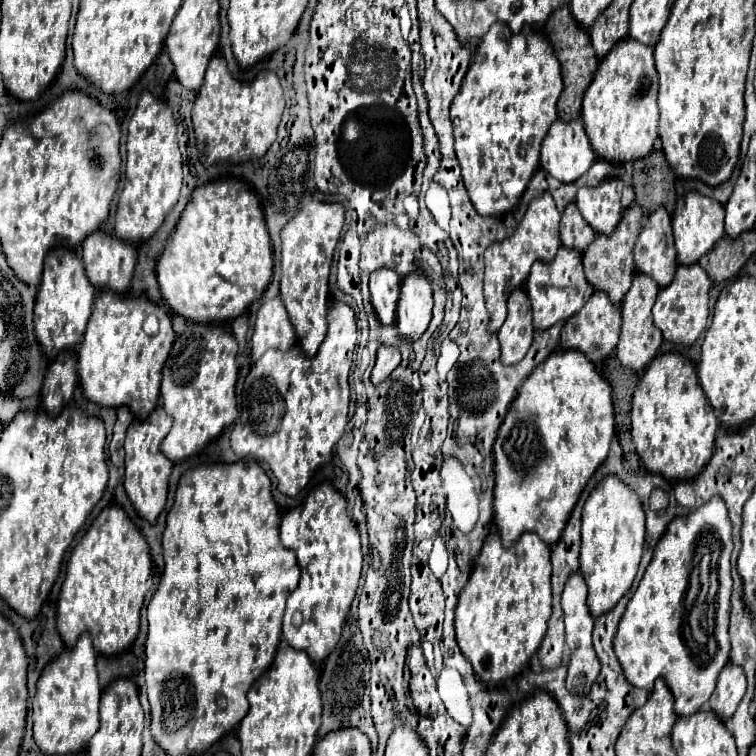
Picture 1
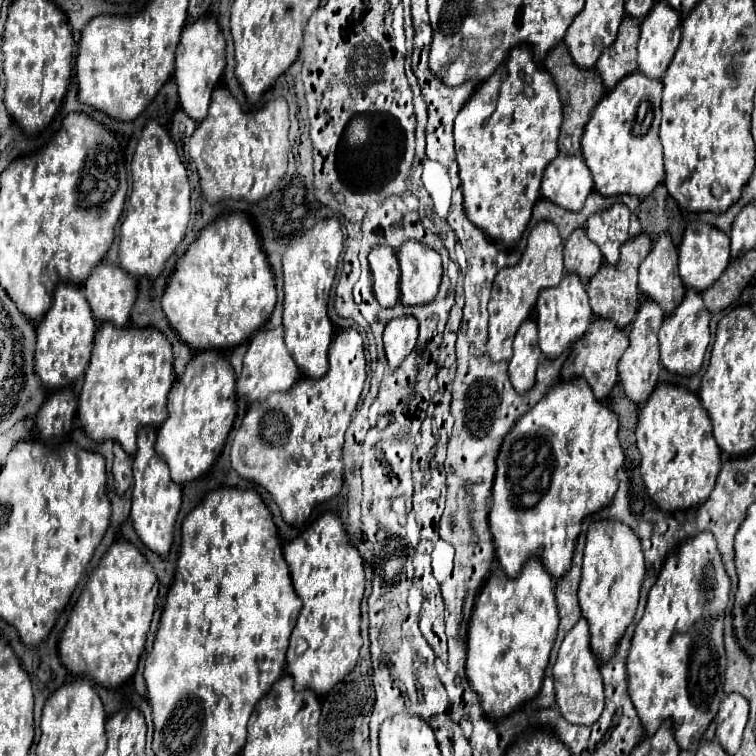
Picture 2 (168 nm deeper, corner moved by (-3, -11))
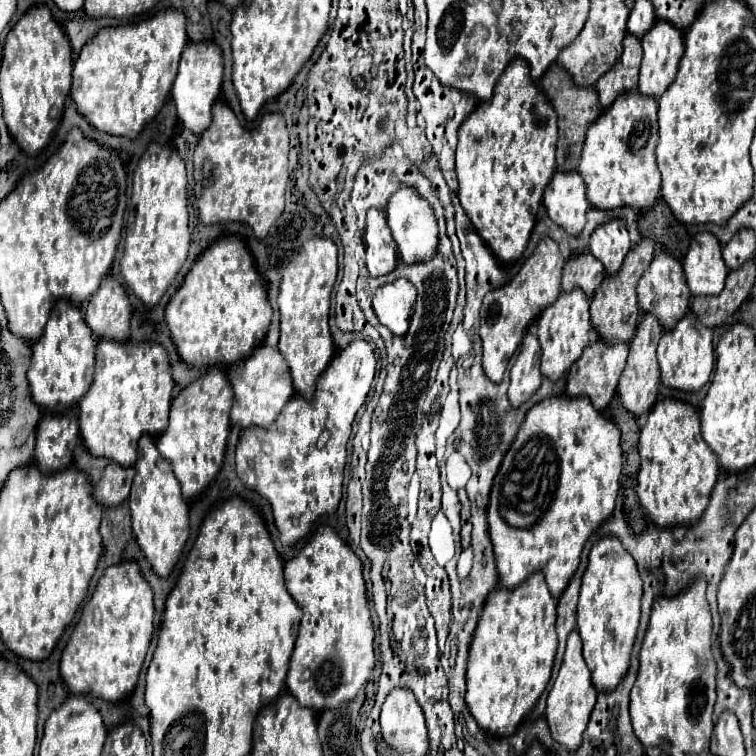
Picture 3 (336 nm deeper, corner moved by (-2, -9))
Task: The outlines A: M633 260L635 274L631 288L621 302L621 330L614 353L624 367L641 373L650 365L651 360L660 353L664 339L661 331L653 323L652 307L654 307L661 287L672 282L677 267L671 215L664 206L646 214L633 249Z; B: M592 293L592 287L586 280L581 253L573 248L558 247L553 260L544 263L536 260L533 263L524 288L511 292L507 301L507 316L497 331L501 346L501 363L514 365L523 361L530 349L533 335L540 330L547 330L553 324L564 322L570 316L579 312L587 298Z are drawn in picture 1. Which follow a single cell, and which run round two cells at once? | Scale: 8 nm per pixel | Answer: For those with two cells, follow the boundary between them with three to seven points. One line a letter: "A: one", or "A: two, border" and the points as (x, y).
A: two, border (635, 271), (647, 273), (660, 287)
B: two, border (524, 288), (532, 313), (532, 324), (536, 331)

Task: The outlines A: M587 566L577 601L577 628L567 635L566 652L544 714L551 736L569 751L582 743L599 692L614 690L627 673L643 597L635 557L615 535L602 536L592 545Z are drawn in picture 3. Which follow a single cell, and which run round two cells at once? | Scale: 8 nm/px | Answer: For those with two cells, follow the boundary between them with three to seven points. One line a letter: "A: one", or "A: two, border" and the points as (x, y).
A: two, border (577, 628), (576, 630), (582, 644), (582, 658), (590, 671), (593, 687), (598, 692)

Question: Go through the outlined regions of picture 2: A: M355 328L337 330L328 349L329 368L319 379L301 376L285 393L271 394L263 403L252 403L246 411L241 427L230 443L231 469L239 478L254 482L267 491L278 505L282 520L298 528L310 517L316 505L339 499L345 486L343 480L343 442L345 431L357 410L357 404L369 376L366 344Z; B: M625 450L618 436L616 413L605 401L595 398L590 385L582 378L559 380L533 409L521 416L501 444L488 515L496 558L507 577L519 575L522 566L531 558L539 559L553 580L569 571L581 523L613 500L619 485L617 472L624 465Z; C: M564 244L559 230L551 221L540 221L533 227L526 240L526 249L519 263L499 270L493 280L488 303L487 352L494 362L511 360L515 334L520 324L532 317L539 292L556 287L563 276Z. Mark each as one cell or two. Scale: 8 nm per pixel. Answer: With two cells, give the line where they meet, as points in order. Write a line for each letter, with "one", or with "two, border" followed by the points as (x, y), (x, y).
A: one
B: one
C: one

